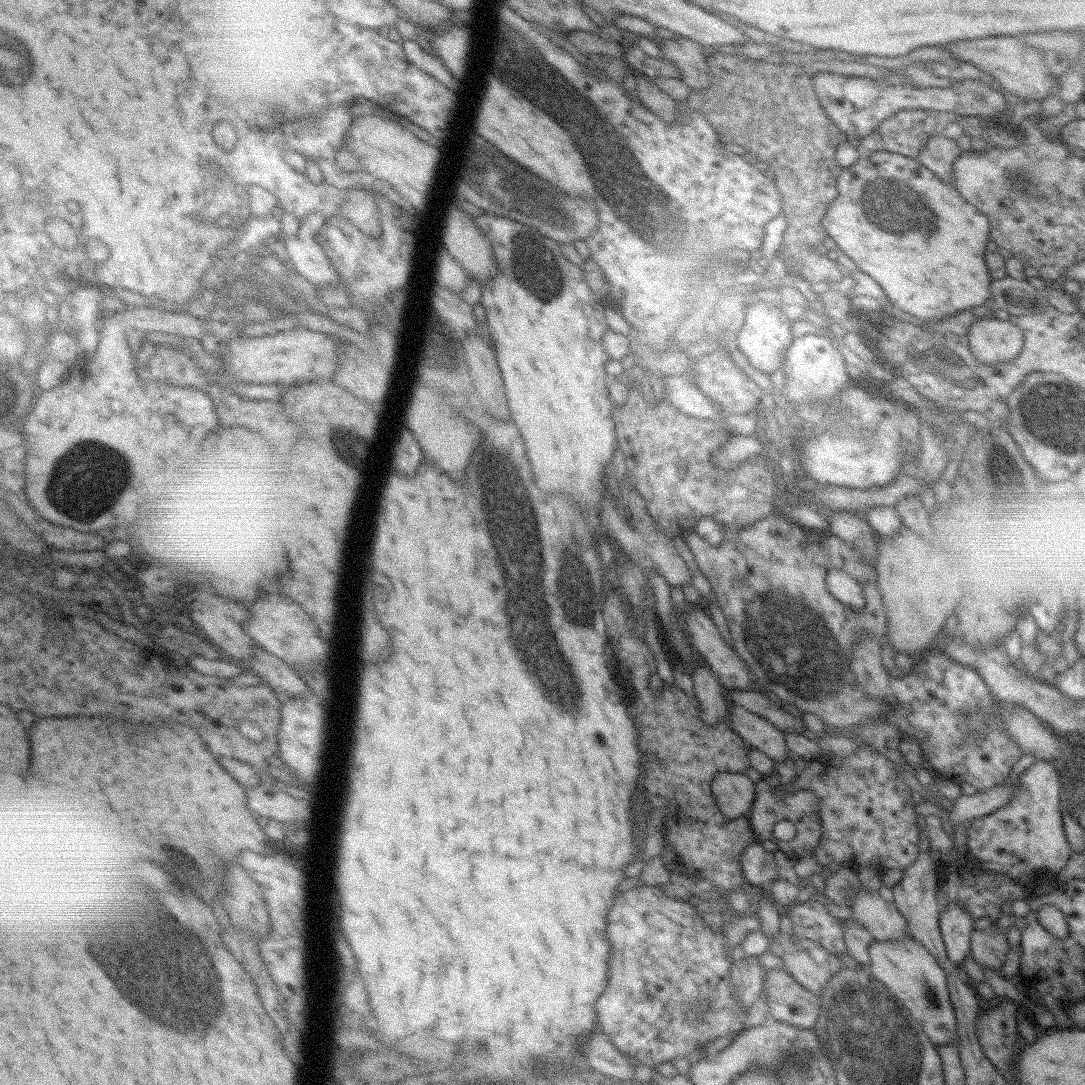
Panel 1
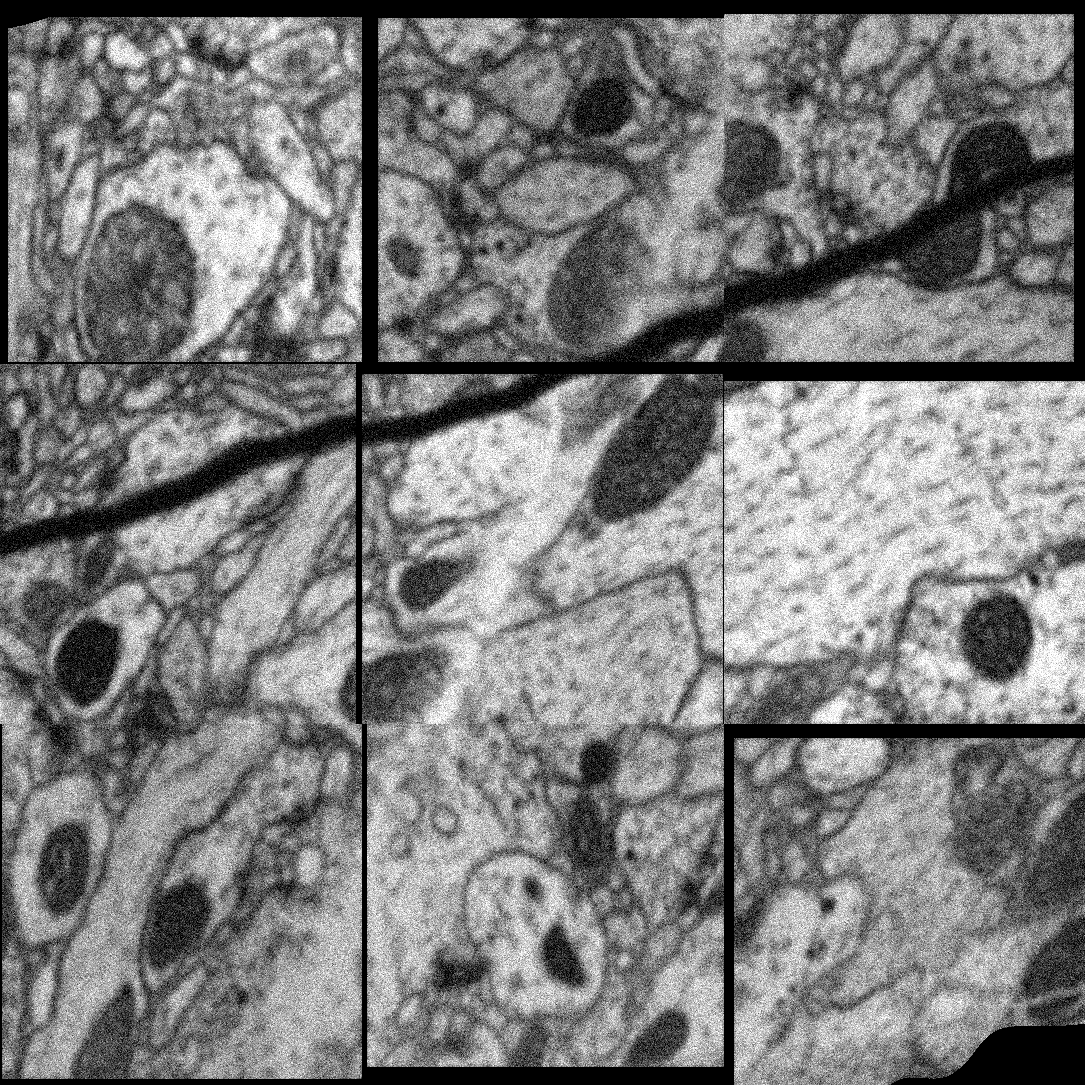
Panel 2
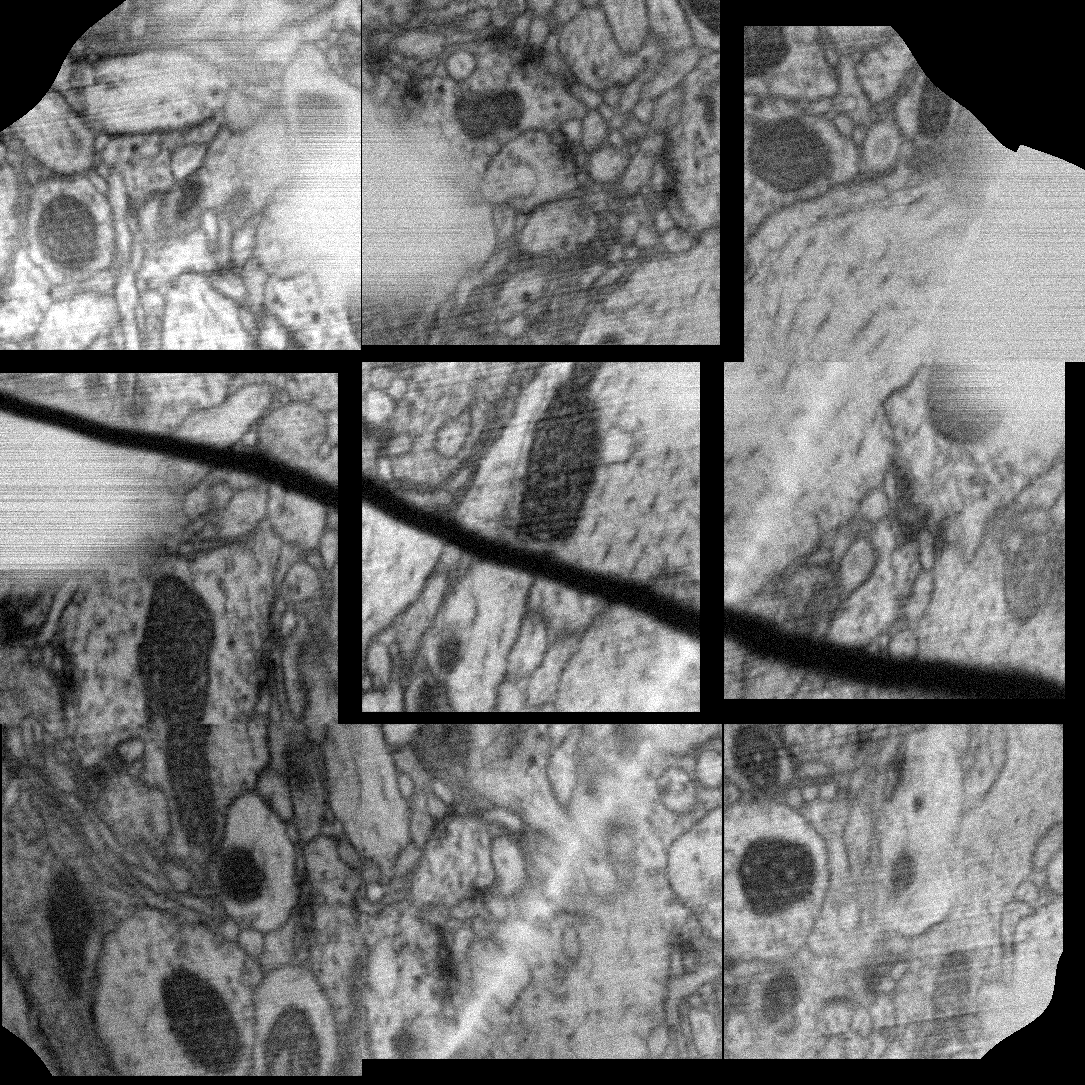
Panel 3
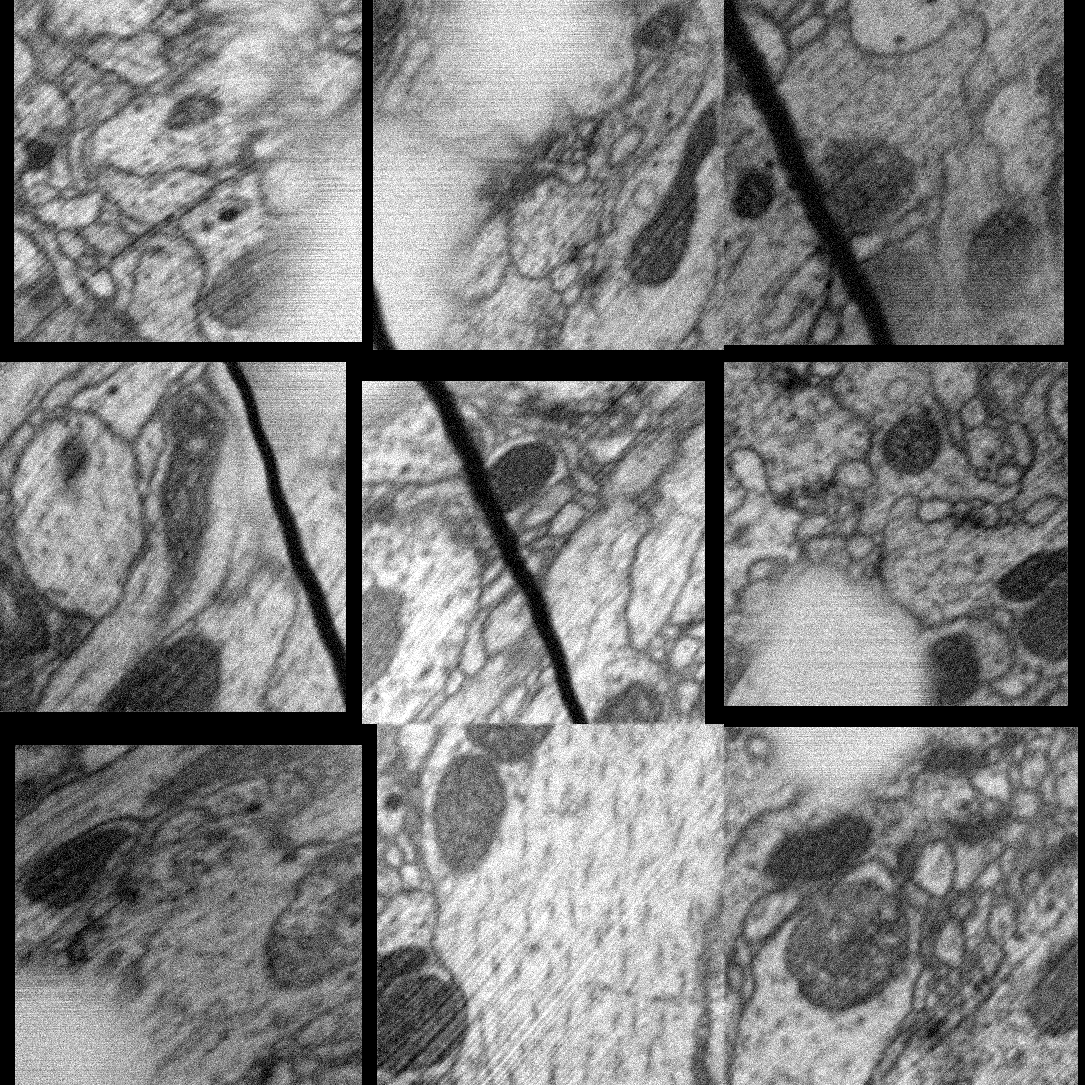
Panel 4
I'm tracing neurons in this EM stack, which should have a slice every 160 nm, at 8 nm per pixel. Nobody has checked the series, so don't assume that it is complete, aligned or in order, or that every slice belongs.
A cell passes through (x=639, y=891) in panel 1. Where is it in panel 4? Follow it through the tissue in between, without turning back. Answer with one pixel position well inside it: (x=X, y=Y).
(x=944, y=569)

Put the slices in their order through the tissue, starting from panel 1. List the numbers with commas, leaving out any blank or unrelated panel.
1, 3, 2, 4

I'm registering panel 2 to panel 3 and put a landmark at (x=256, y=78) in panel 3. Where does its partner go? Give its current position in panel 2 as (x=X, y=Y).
(x=551, y=39)

